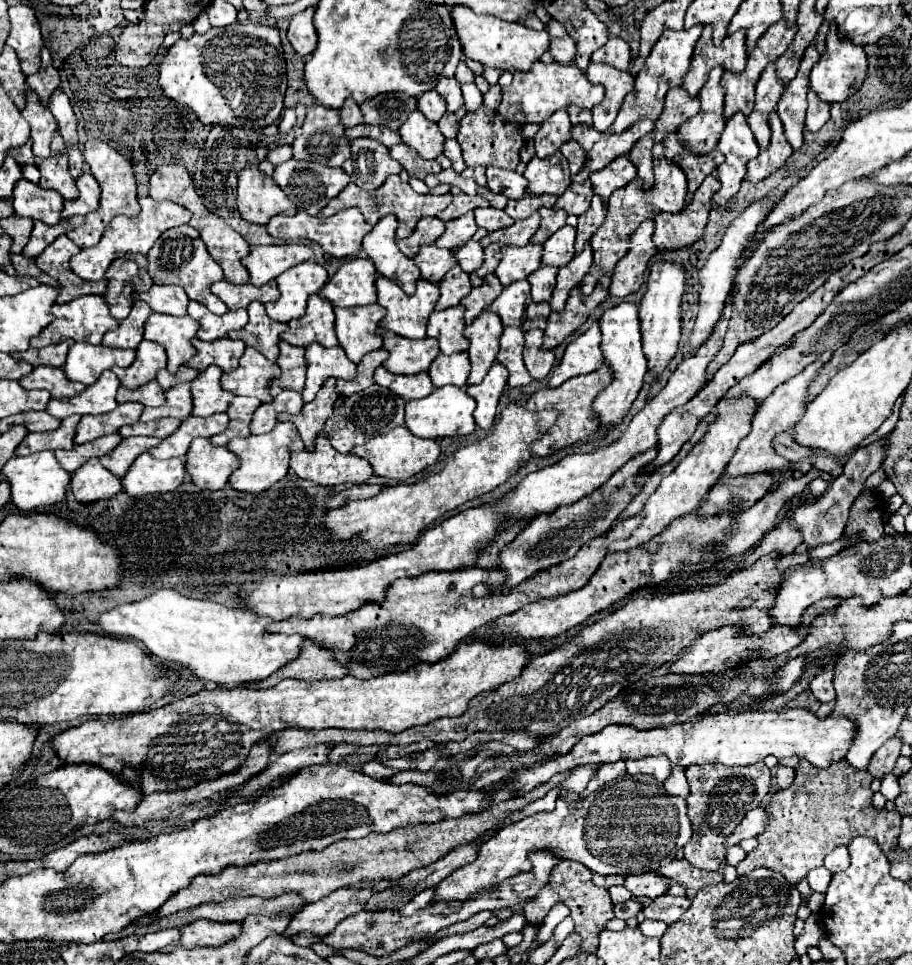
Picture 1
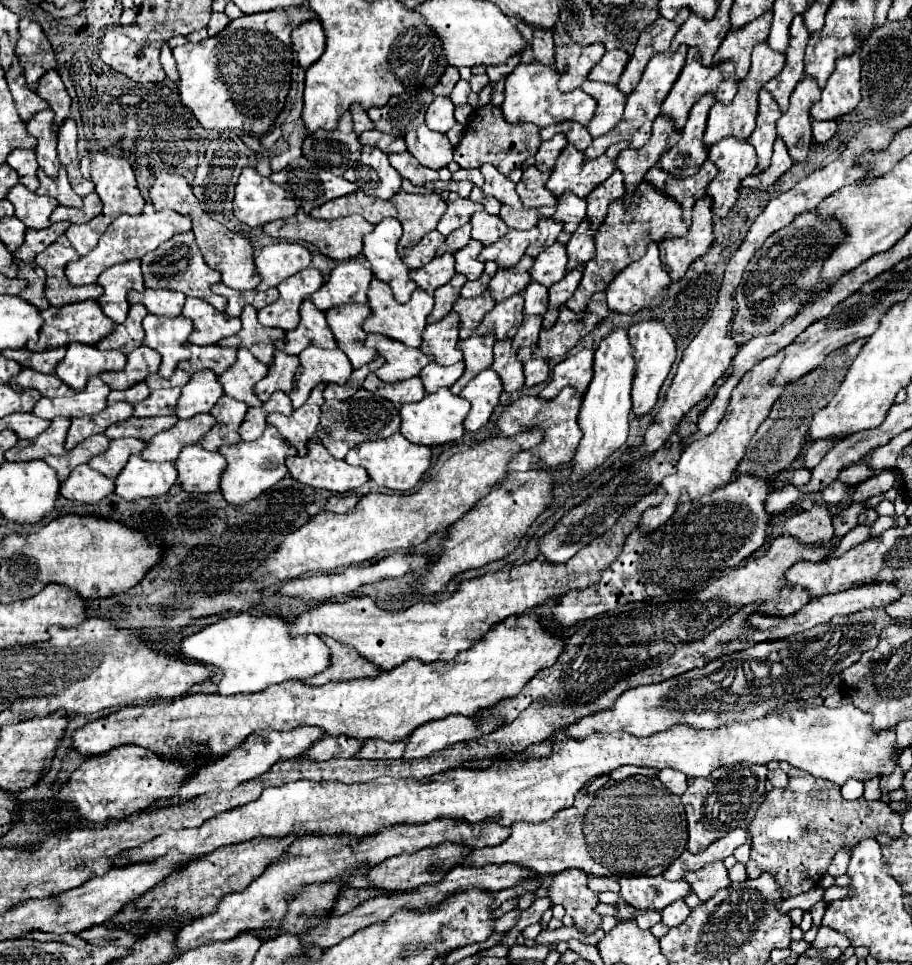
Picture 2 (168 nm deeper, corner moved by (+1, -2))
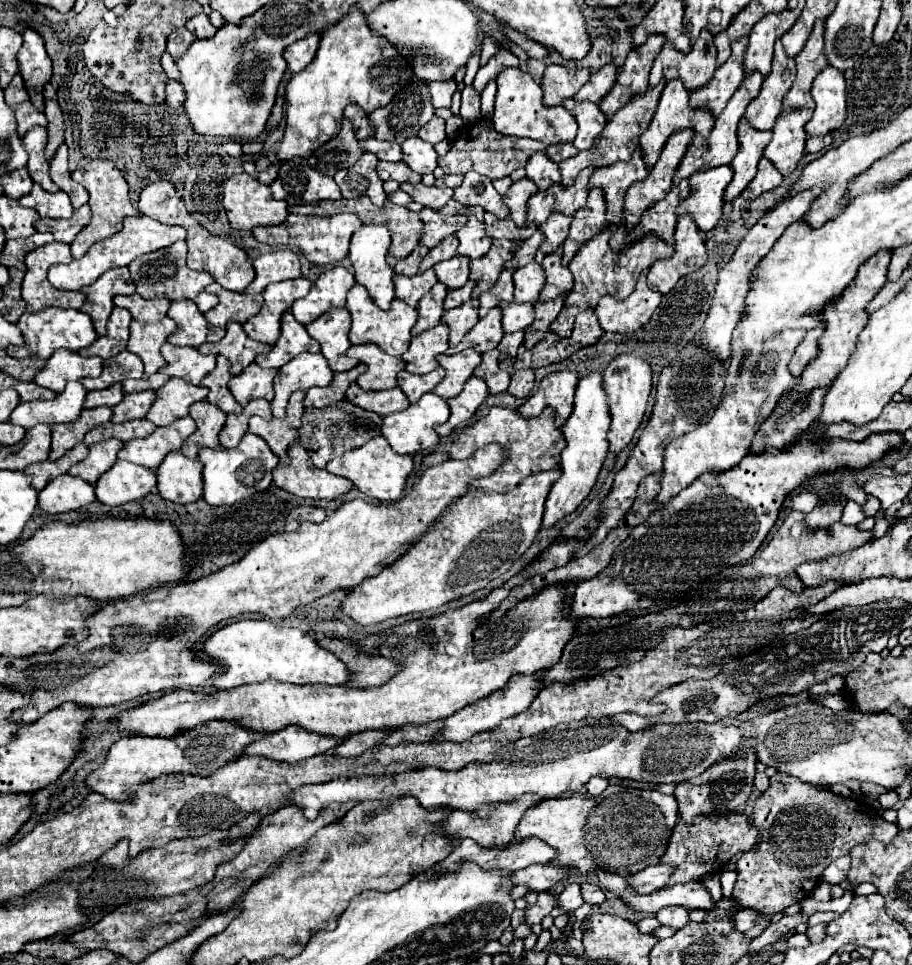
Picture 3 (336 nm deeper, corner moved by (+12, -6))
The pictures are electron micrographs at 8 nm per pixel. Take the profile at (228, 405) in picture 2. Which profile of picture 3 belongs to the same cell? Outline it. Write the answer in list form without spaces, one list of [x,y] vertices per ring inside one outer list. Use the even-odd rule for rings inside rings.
[[[203,400],[203,402],[191,404],[189,416],[195,420],[197,430],[195,430],[195,434],[189,436],[187,442],[181,446],[183,456],[187,456],[187,458],[197,458],[197,452],[199,452],[201,448],[213,448],[213,450],[217,450],[217,448],[221,446],[217,434],[219,434],[219,430],[221,430],[223,424],[225,424],[227,414],[225,414],[223,410],[219,410],[215,404],[209,404],[207,400]]]

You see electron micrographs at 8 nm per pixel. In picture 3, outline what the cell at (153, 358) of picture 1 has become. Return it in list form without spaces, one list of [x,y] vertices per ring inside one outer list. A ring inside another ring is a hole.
[[[129,350],[119,352],[113,358],[103,360],[103,372],[97,378],[83,378],[79,380],[85,390],[101,390],[109,384],[127,380],[127,378],[141,378],[143,376],[143,362]]]

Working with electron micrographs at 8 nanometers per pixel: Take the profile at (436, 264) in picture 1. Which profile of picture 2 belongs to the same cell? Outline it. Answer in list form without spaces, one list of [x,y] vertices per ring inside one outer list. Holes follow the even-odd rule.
[[[452,254],[436,256],[426,266],[410,270],[410,276],[418,284],[418,288],[432,294],[436,288],[444,286],[454,276],[454,256]]]

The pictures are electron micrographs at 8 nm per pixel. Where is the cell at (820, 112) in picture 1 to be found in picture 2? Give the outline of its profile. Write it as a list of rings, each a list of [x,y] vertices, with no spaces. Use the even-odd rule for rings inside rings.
[[[812,118],[812,136],[816,142],[828,142],[836,132],[834,120],[814,120]]]

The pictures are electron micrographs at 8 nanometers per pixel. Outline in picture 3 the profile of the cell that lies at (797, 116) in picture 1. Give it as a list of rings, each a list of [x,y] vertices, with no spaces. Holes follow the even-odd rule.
[[[813,110],[803,112],[781,112],[777,124],[773,128],[773,138],[765,148],[763,156],[771,160],[771,164],[783,174],[789,176],[797,162],[805,154],[805,124],[811,120]]]

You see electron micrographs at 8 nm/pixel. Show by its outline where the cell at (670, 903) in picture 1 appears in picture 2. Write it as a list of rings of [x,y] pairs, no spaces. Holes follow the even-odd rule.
[[[676,900],[662,910],[662,924],[668,928],[680,926],[688,914],[690,914],[690,908],[684,904],[684,900]]]

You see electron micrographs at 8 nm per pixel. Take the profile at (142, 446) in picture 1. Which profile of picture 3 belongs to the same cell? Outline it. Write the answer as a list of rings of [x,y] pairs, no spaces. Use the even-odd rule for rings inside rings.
[[[115,438],[97,442],[97,444],[89,446],[89,456],[83,462],[69,468],[69,474],[79,476],[89,484],[95,484],[97,478],[117,462],[117,452],[121,448],[123,448],[123,442],[115,440]]]

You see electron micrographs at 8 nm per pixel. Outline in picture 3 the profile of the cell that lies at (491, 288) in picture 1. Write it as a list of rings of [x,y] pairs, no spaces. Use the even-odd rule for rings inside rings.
[[[469,304],[447,310],[443,314],[441,322],[449,326],[449,346],[457,346],[461,342],[461,338],[477,324],[477,320],[479,320],[477,310],[471,308]]]

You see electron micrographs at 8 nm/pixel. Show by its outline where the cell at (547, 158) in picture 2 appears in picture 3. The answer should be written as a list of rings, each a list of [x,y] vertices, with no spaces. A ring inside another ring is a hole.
[[[545,154],[531,156],[531,160],[527,162],[525,170],[527,170],[527,178],[533,180],[541,192],[547,190],[549,186],[561,182],[559,166],[555,162],[551,162]]]

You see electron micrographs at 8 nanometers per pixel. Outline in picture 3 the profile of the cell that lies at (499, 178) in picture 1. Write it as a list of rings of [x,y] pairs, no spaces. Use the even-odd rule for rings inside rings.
[[[467,172],[463,184],[455,188],[453,200],[461,202],[463,206],[481,206],[485,212],[491,212],[495,218],[509,218],[509,212],[503,204],[503,196],[493,188],[487,176],[479,176],[477,172]]]

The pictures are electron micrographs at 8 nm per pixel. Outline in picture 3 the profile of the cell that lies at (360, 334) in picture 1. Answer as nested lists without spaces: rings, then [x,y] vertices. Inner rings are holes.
[[[333,308],[325,312],[311,324],[307,324],[307,332],[321,346],[321,354],[325,356],[329,368],[333,372],[345,372],[359,364],[359,360],[347,356],[347,348],[351,346],[347,334],[351,326],[351,316],[345,308]]]

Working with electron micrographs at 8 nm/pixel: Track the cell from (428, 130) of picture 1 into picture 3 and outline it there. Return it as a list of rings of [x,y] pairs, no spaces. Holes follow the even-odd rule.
[[[419,136],[407,138],[403,144],[403,162],[417,174],[431,174],[437,168],[437,152]]]

